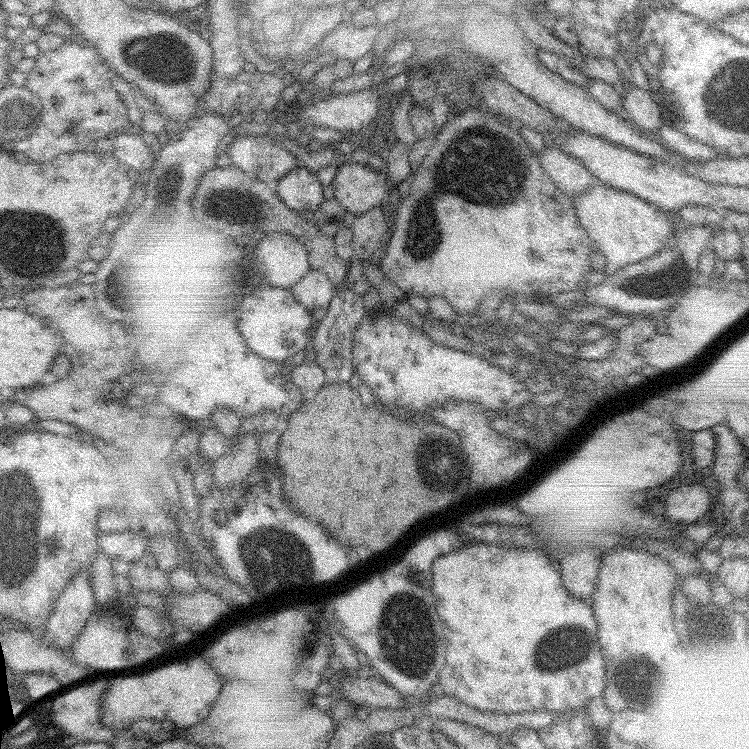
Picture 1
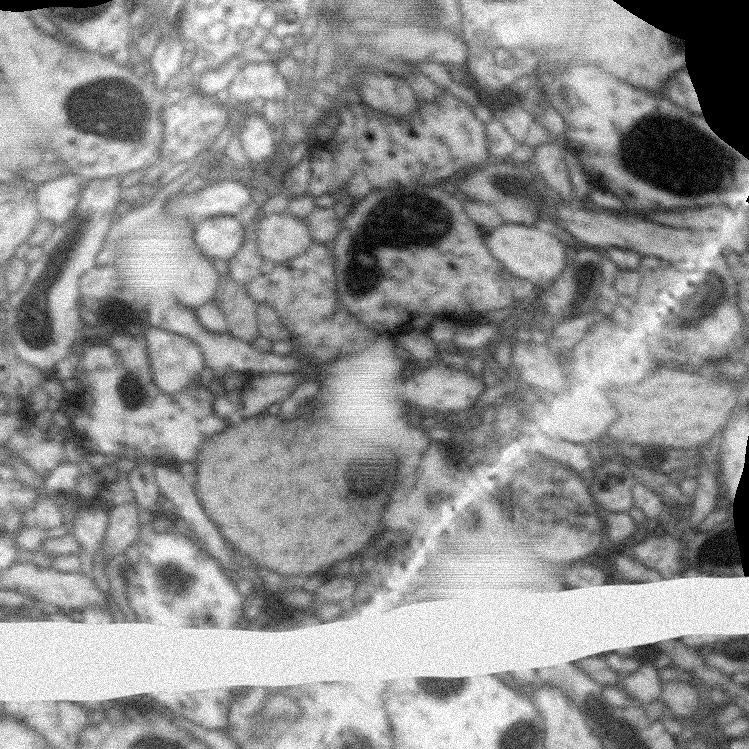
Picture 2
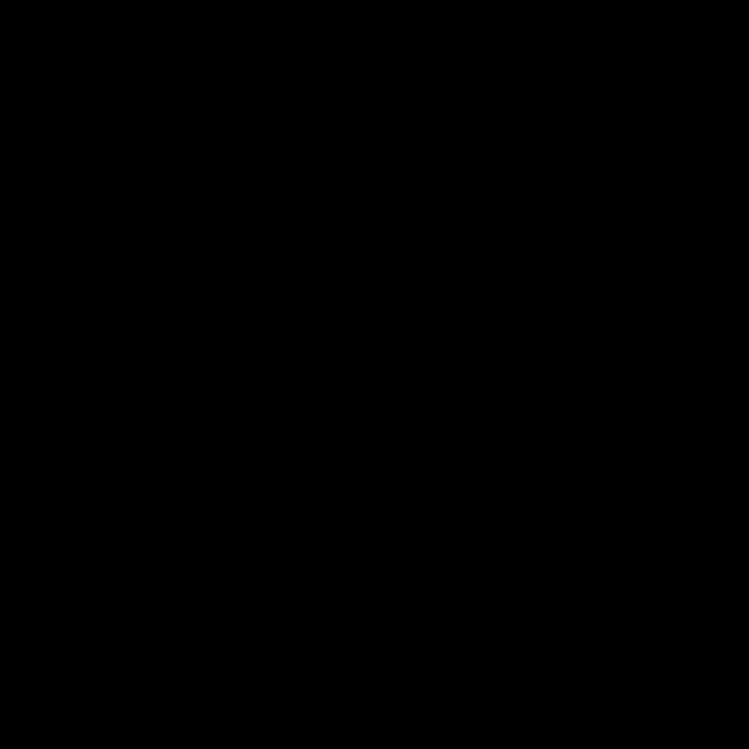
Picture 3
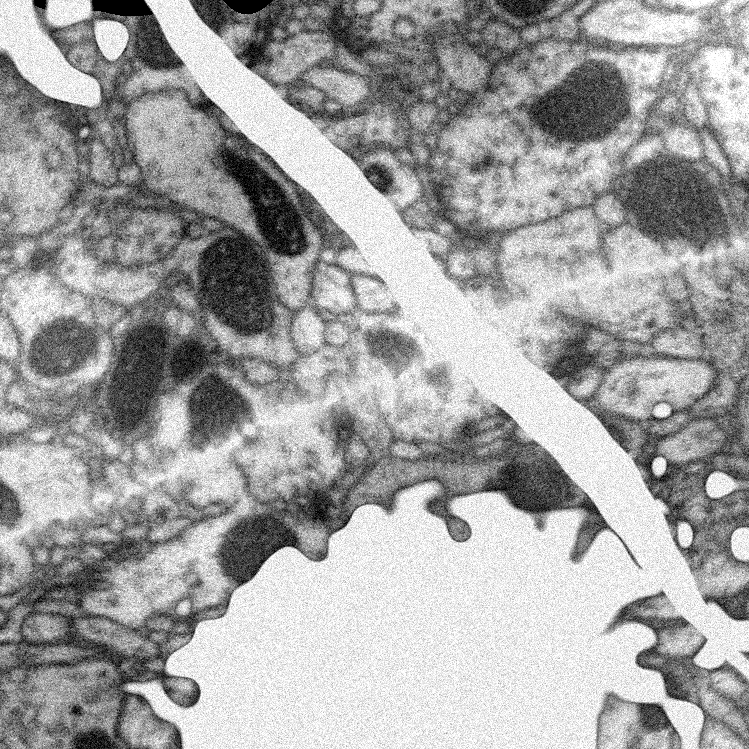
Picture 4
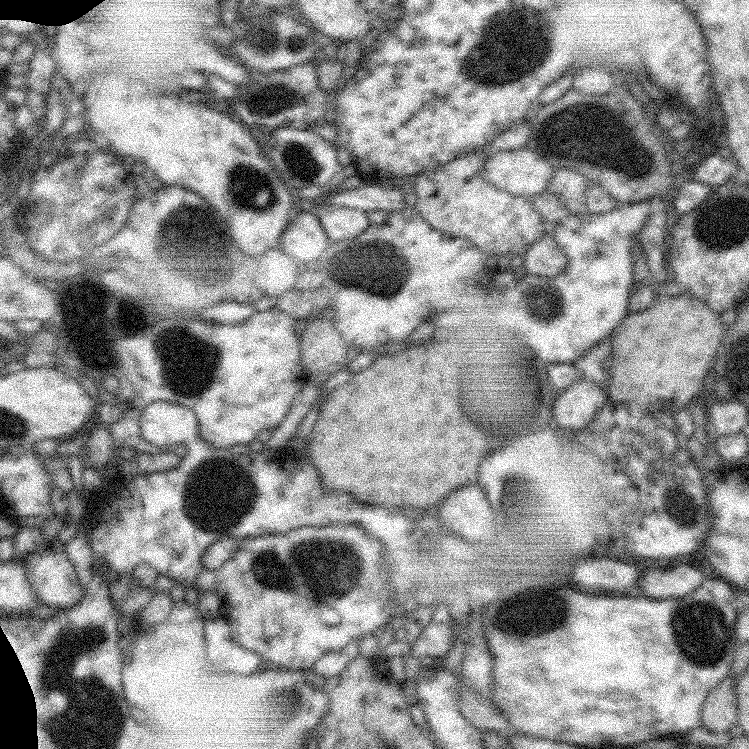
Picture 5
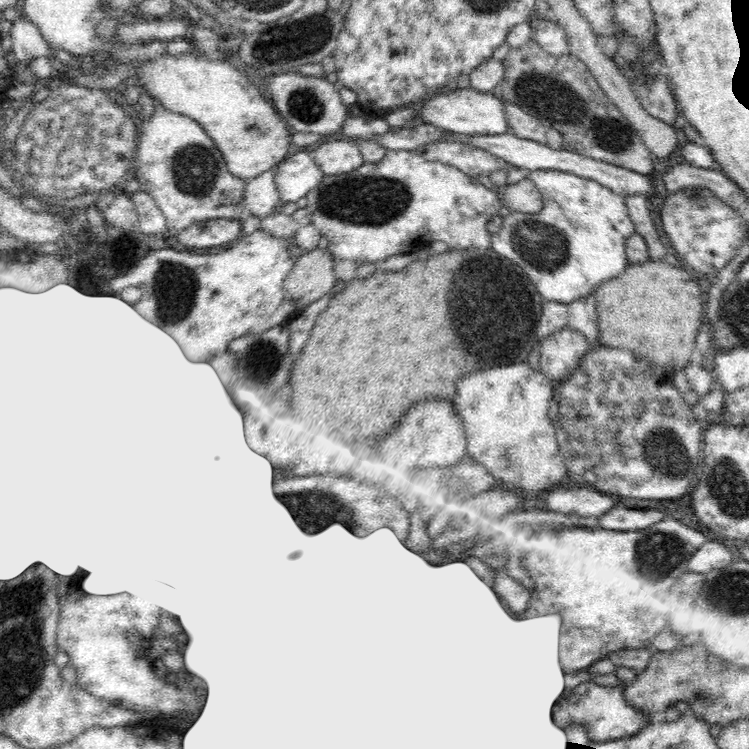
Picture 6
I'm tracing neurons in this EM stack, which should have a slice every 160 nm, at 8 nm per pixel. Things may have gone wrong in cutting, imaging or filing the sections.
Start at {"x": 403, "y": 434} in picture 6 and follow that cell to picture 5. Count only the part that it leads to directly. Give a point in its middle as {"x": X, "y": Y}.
{"x": 467, "y": 513}

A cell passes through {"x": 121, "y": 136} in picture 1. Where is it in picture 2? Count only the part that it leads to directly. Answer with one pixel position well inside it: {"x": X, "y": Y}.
{"x": 57, "y": 197}

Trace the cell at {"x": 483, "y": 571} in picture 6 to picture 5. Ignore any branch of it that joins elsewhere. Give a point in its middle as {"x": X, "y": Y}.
{"x": 434, "y": 640}

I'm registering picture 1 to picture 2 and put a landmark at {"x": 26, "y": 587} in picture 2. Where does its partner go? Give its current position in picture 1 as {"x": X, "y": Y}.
{"x": 127, "y": 601}

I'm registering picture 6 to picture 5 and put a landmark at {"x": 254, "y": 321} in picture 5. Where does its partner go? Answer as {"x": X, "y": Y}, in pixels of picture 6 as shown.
{"x": 243, "y": 252}

